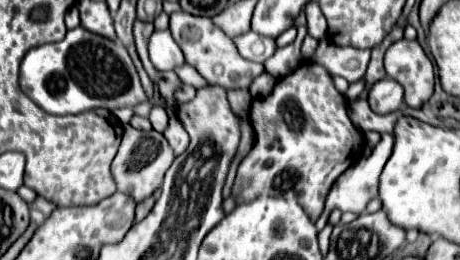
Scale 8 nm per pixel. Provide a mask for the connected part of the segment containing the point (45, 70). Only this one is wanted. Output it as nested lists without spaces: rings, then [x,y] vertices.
[[[81,26],[69,30],[67,36],[59,42],[41,44],[41,46],[31,48],[21,62],[21,78],[19,80],[21,80],[23,92],[49,114],[65,116],[65,114],[79,114],[79,112],[87,112],[87,110],[95,110],[95,108],[115,110],[115,108],[123,108],[123,106],[131,108],[141,102],[149,102],[147,94],[141,88],[139,74],[127,54],[125,46],[121,42],[93,34]]]

